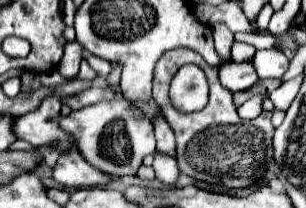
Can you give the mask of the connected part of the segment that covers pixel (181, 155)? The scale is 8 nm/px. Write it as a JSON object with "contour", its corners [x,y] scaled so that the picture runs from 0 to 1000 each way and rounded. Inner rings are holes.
{"contour":[[[575,231],[542,250],[503,337],[503,481],[529,500],[529,548],[542,587],[562,606],[575,644],[575,779],[588,808],[588,837],[627,846],[634,865],[706,885],[732,913],[784,913],[810,904],[810,875],[837,875],[856,837],[856,817],[876,817],[882,779],[895,779],[889,740],[889,538],[856,538],[830,577],[791,577],[771,538],[771,510],[758,490],[758,442],[732,423],[712,385],[712,327],[686,317],[647,269],[641,250],[621,250],[614,231]],[[595,308],[641,308],[667,337],[680,404],[686,404],[686,490],[667,529],[634,548],[588,548],[562,519],[549,481],[542,433],[542,365],[569,365]]]}

